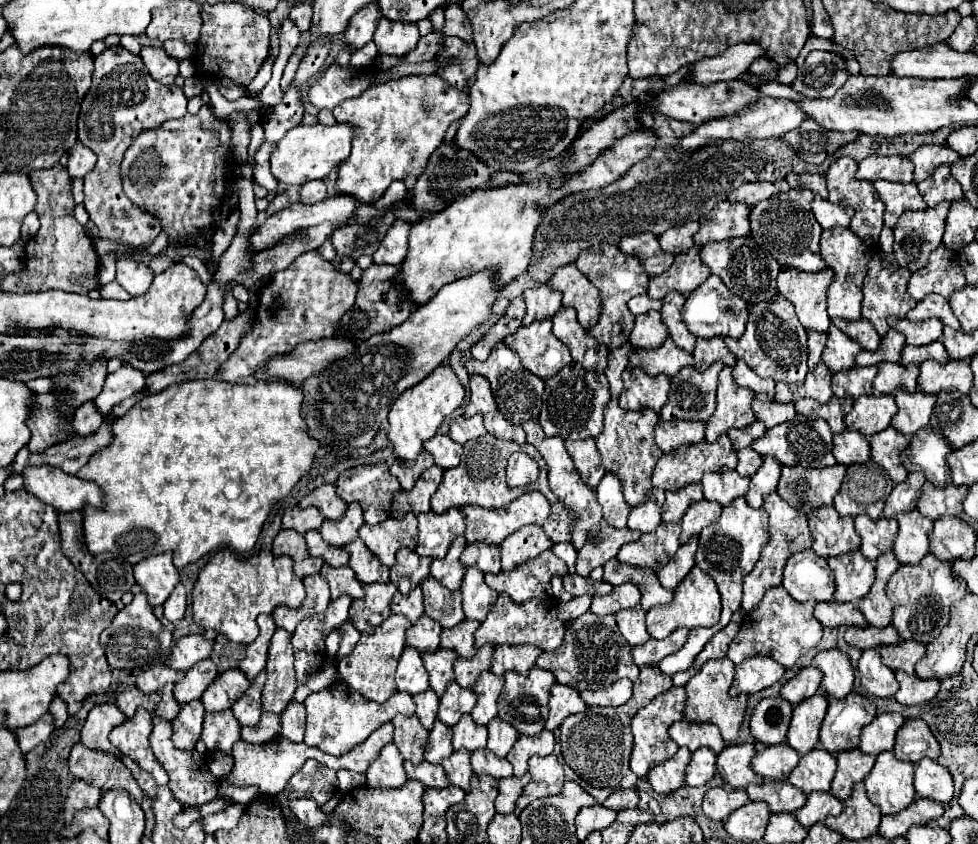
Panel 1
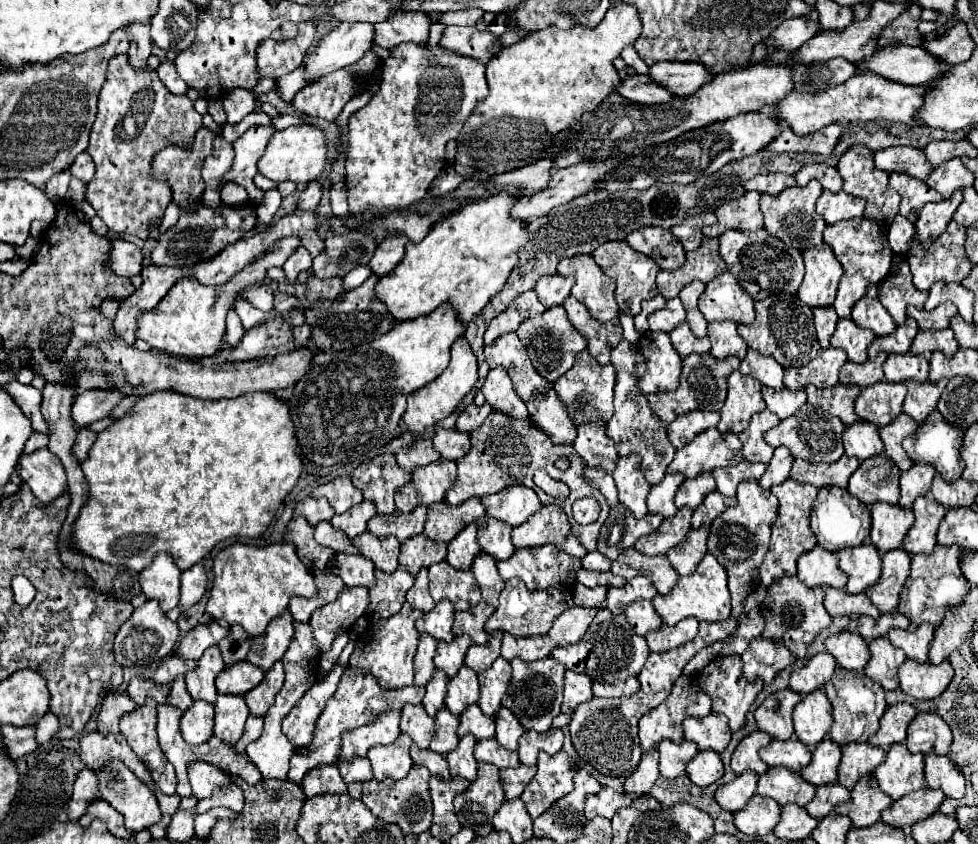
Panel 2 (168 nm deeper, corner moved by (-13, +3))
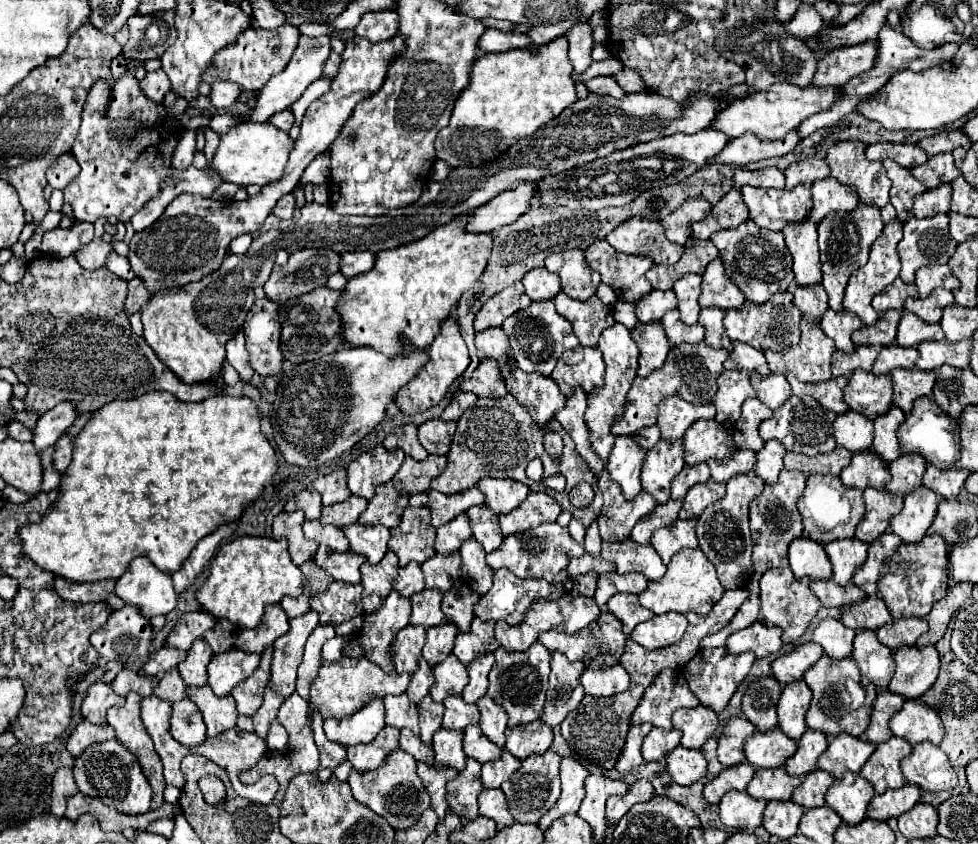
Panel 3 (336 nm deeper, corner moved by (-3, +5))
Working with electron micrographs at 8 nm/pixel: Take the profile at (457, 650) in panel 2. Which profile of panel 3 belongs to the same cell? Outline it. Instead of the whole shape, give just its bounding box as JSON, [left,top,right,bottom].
[422,623,458,667]

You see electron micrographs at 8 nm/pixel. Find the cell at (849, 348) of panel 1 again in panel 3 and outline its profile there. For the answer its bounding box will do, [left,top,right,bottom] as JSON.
[820,309,862,353]

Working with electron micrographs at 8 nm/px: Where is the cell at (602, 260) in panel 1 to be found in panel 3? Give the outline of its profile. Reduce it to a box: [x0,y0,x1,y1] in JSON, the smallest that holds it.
[586,239,652,301]

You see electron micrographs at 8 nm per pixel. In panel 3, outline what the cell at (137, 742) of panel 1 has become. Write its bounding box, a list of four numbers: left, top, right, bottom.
[108,693,166,809]

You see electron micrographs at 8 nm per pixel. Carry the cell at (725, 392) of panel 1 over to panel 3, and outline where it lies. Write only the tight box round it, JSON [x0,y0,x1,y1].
[714,371,756,427]

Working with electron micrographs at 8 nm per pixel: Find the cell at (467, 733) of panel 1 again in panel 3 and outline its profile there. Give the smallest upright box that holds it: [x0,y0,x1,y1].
[442,695,480,731]

